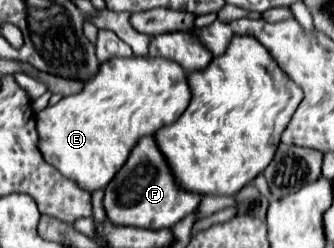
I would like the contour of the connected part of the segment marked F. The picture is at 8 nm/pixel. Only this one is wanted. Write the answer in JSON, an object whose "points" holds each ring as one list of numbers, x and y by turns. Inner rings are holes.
{"points":[[144,136,132,148,124,168,112,178,112,182,104,188,104,210,108,222,116,226,132,226,132,228,146,228,146,230,162,230,172,228,184,216,188,216,198,204,202,196,184,192,176,186,166,160,158,152,154,138]]}

